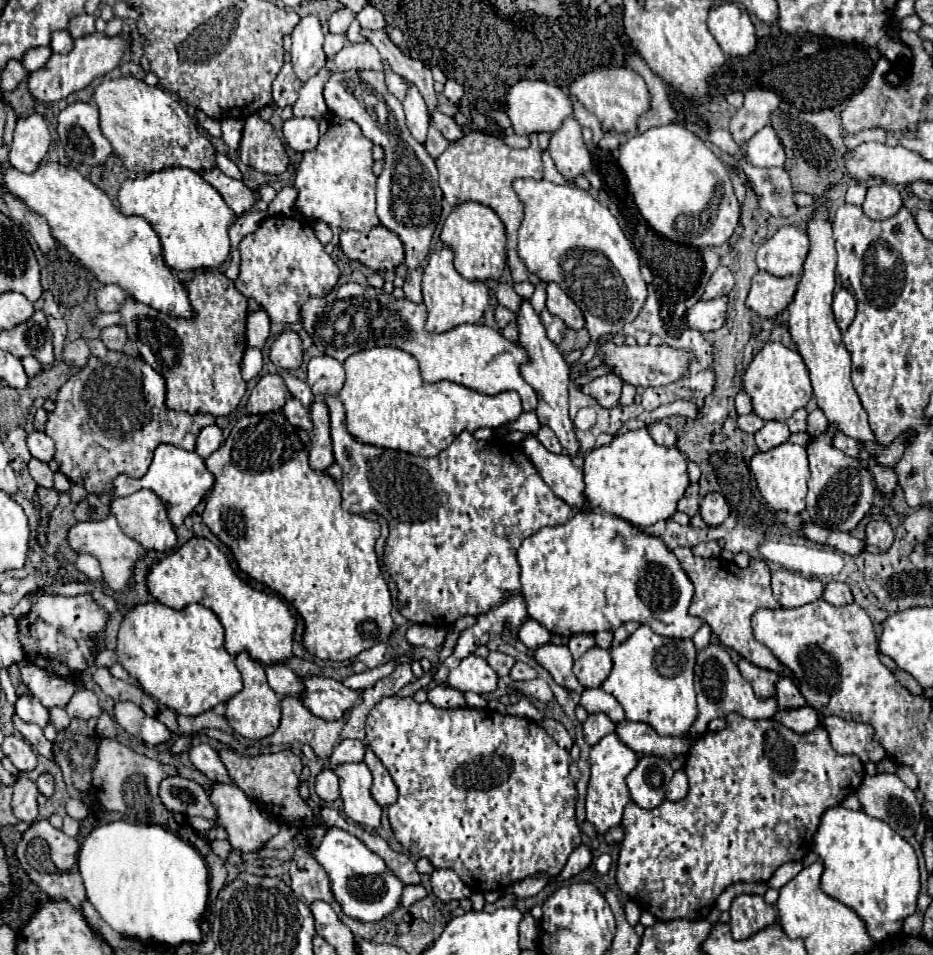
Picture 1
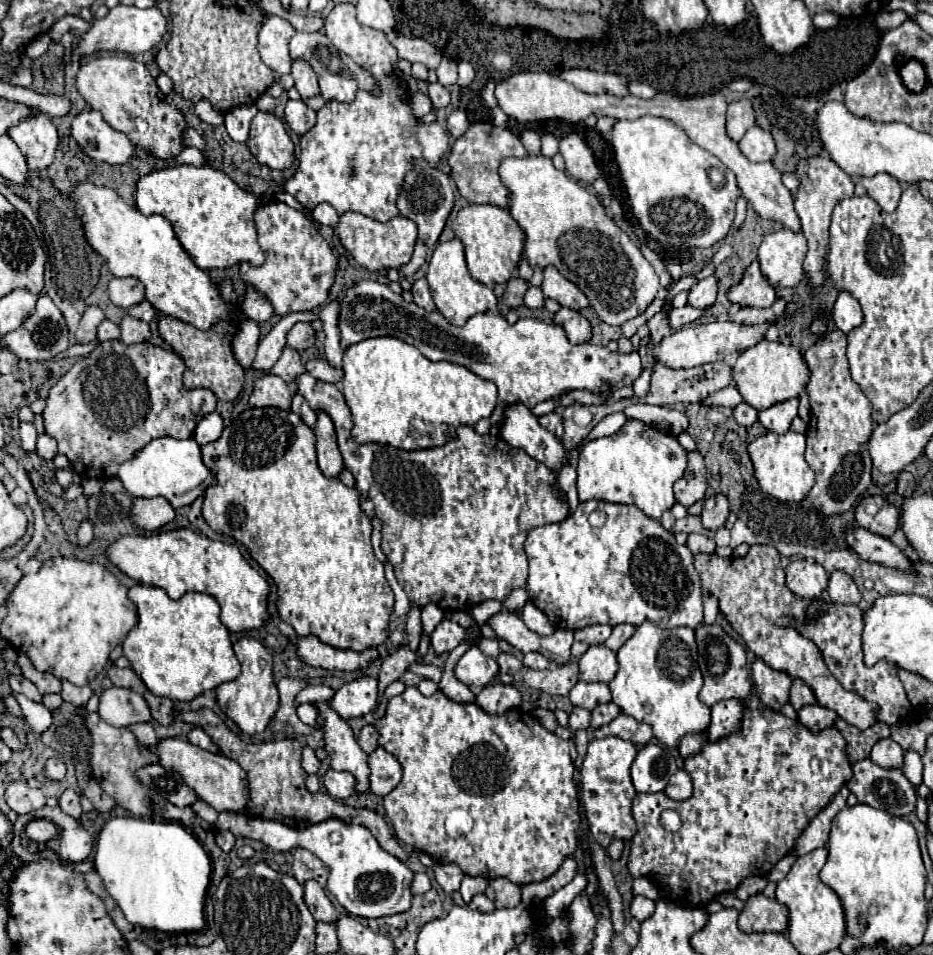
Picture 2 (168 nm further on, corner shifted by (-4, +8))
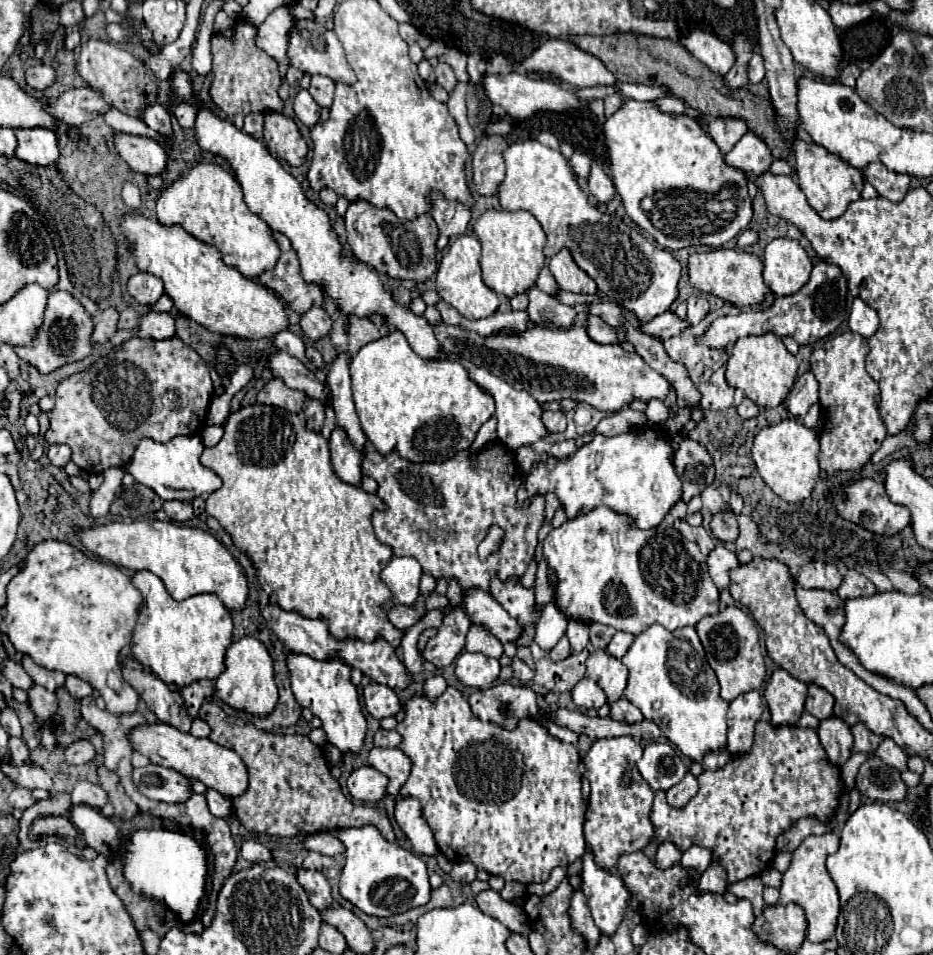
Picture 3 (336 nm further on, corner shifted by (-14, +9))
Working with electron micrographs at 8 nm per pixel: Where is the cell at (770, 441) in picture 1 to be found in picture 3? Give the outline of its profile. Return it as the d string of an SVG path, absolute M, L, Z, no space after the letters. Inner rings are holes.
M806 371L798 377L788 395L788 411L794 417L804 417L814 403L818 403L818 381L812 371Z

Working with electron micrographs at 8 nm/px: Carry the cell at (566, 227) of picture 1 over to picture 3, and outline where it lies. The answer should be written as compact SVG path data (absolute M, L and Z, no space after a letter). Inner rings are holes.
M526 139L512 143L502 157L506 161L506 177L498 185L500 205L528 211L538 219L548 237L546 257L554 257L562 247L568 247L578 267L596 281L598 289L610 301L634 311L642 323L670 309L678 297L680 263L670 251L658 249L640 231L600 213L574 181L560 151L544 147L536 139Z

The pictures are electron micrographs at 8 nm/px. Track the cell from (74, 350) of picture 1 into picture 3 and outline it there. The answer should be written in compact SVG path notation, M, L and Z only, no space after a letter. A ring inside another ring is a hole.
M108 307L100 313L96 325L94 325L94 333L92 333L92 341L94 343L106 343L108 339L114 337L114 333L118 331L118 311L114 307Z

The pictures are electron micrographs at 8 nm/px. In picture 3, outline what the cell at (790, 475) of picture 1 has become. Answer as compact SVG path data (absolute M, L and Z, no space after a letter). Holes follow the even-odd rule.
M782 419L780 423L760 429L754 437L752 459L764 483L784 501L802 501L810 497L818 481L818 435L796 419Z

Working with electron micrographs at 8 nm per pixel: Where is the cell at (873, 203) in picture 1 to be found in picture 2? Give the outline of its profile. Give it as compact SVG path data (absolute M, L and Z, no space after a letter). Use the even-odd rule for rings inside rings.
M876 174L872 178L858 178L858 182L868 190L868 196L874 198L884 212L894 212L900 202L900 182L890 174Z

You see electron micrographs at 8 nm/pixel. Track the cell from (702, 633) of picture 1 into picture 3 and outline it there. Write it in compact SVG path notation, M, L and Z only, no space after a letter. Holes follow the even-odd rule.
M722 543L716 545L708 557L706 557L706 565L708 565L708 571L710 571L710 577L714 579L716 587L718 589L724 589L730 585L730 571L736 569L740 563L736 559L736 553L734 551L728 551Z

